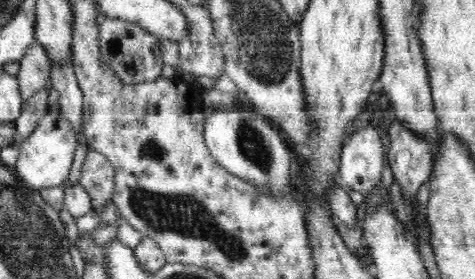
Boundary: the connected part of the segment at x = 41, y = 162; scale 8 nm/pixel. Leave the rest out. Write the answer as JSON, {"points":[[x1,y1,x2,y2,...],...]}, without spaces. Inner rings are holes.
{"points":[[50,109,39,121,36,130,18,145,19,157,12,169,21,181,36,191,41,188,61,186,69,180,68,174,74,160,76,146,78,146,78,139,71,122,65,118,60,109]]}

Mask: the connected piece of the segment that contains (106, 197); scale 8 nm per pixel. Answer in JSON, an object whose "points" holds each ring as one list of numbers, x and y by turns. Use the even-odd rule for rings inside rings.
{"points":[[88,149,81,169,79,186,90,196,93,208,113,204,114,168,97,150]]}

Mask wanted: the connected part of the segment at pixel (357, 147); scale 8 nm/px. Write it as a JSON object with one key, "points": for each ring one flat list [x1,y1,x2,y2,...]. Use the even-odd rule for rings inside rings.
{"points":[[364,126,340,150,340,187,368,194,380,184,384,170,384,148,377,128]]}

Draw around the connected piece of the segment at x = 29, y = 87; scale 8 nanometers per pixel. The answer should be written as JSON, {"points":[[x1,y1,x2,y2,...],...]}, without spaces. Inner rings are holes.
{"points":[[34,42,19,64,20,71,15,78,19,80,20,96,26,102,36,91,49,87,51,63,45,48]]}

